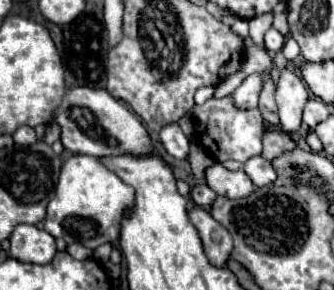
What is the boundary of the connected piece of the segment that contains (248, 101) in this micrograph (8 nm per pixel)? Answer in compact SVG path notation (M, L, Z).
M251 74L243 80L243 84L233 92L237 108L257 108L261 92L261 74Z

